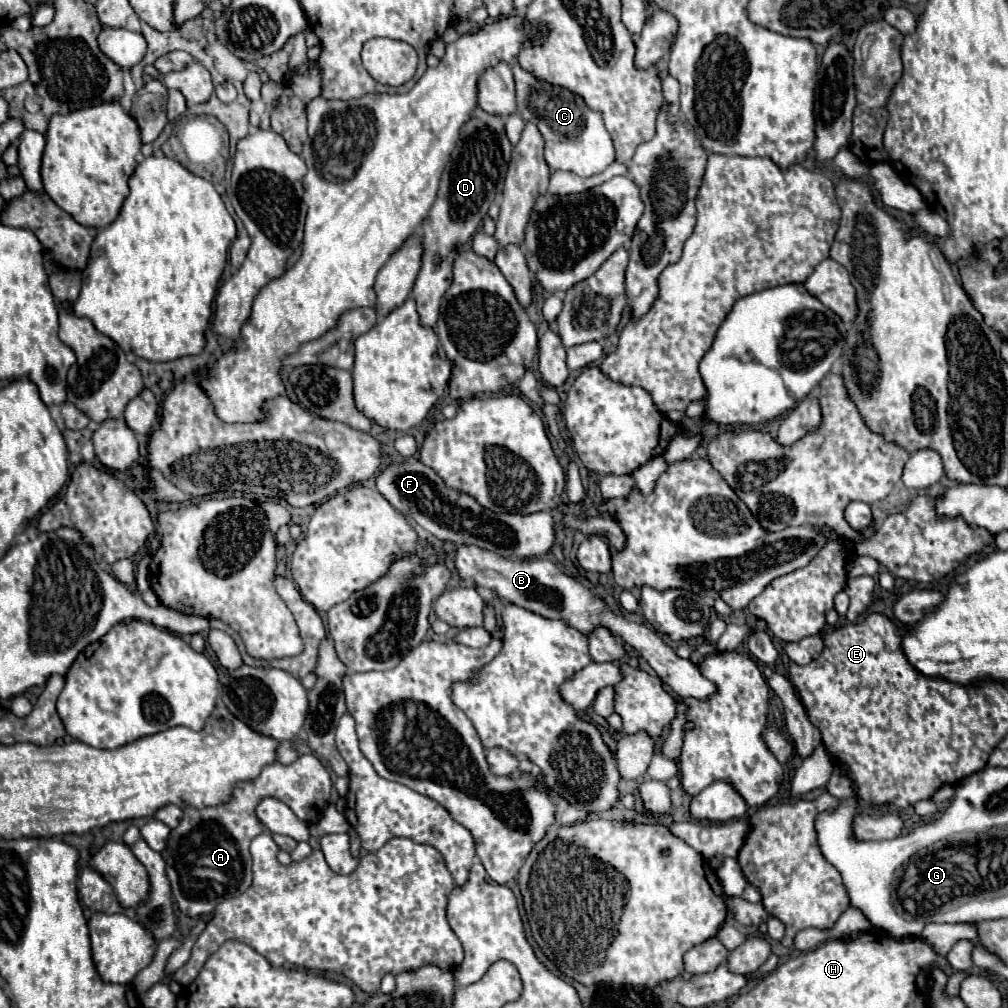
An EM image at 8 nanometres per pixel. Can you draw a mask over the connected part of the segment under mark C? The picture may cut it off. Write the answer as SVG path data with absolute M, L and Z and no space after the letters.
M520 64L512 66L516 80L516 106L524 120L534 122L546 142L544 158L552 170L568 170L578 176L594 176L614 162L612 138L604 126L602 112L586 106L584 98L560 86L552 86L526 72Z

